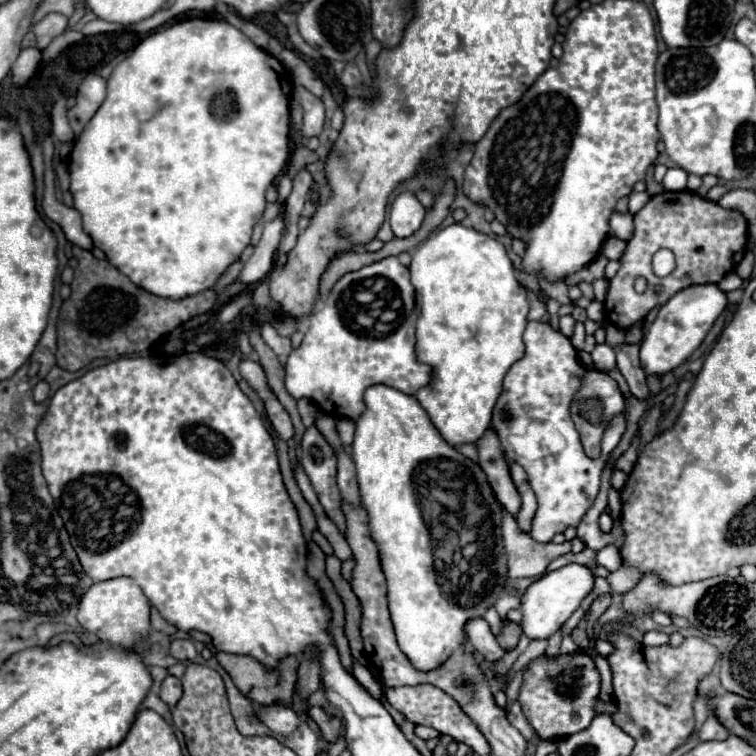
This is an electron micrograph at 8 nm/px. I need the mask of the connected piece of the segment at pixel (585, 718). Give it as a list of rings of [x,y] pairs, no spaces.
[[[569,653],[555,659],[541,655],[523,669],[519,701],[523,705],[525,717],[541,739],[563,739],[589,727],[591,719],[595,717],[593,703],[599,697],[599,685],[601,675],[587,653]]]

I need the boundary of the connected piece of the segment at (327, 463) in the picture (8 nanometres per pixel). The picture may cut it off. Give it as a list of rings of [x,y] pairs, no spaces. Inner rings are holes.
[[[311,427],[303,435],[301,443],[301,467],[305,469],[325,513],[335,521],[341,533],[345,533],[345,517],[341,513],[341,495],[335,481],[337,459],[323,435]]]

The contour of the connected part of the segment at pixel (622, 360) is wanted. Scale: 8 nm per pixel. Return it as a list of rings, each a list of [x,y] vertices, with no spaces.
[[[625,343],[619,349],[615,349],[615,353],[617,353],[617,367],[623,373],[631,389],[631,395],[639,401],[645,401],[649,397],[649,389],[645,383],[645,371],[639,363],[639,343],[637,345]]]

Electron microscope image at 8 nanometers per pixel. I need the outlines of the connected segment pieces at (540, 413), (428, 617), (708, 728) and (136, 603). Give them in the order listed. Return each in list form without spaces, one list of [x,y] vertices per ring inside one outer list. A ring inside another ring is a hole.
[[[529,321],[523,341],[525,355],[513,363],[505,375],[503,393],[495,403],[491,427],[497,431],[506,457],[523,465],[537,495],[539,507],[531,521],[531,537],[549,543],[553,535],[563,533],[567,527],[577,527],[591,509],[599,493],[605,461],[625,433],[625,419],[623,415],[615,417],[615,423],[605,431],[601,457],[589,459],[569,419],[569,403],[587,371],[579,361],[577,349],[561,331],[543,321]]]
[[[373,385],[365,391],[365,405],[365,413],[355,421],[357,429],[353,441],[361,505],[367,509],[369,529],[379,547],[381,569],[387,579],[389,613],[399,647],[417,669],[431,671],[441,667],[467,639],[465,623],[483,617],[485,611],[497,603],[497,597],[505,587],[507,555],[495,555],[493,549],[503,545],[503,535],[497,529],[497,517],[503,515],[499,513],[499,501],[495,499],[481,467],[443,441],[415,397],[387,385]],[[435,607],[451,609],[453,613],[435,613]]]
[[[713,715],[713,717],[709,717],[705,723],[703,723],[703,727],[701,727],[701,731],[699,731],[699,739],[701,741],[711,741],[711,739],[717,739],[717,741],[723,741],[723,739],[727,739],[731,733],[721,725],[721,721]]]
[[[115,577],[109,581],[93,583],[79,603],[79,623],[87,631],[95,633],[101,641],[109,641],[121,647],[133,647],[149,635],[149,601],[141,587],[129,577]]]

